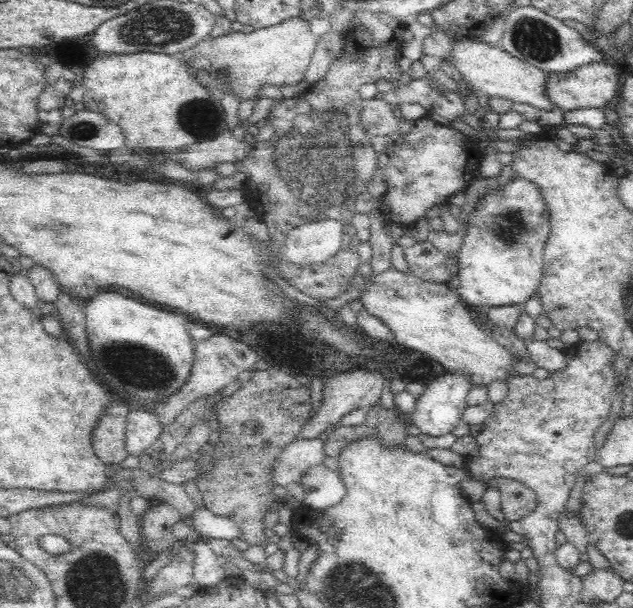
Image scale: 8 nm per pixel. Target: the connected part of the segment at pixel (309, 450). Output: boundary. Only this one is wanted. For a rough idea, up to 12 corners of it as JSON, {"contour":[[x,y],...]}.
{"contour":[[290,442],[274,457],[271,481],[299,505],[303,473],[323,465],[325,442]]}

